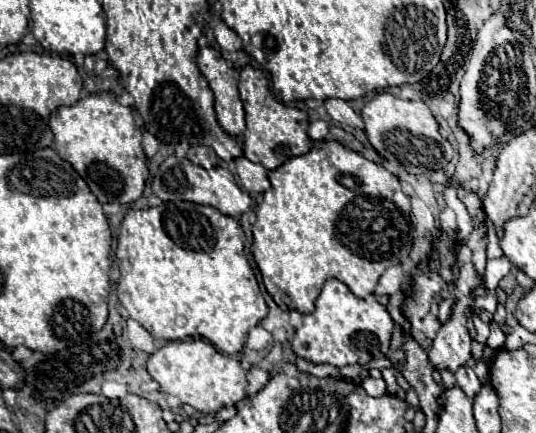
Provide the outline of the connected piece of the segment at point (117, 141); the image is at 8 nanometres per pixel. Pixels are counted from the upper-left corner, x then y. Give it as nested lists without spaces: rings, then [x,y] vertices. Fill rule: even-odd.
[[[92,93],[80,99],[72,107],[60,107],[56,109],[56,115],[52,113],[50,117],[50,129],[54,133],[54,143],[56,151],[62,159],[66,159],[78,175],[88,183],[90,191],[96,195],[96,199],[104,203],[120,203],[120,205],[130,205],[134,203],[146,185],[148,179],[148,167],[146,167],[146,155],[142,151],[140,139],[142,133],[136,127],[134,113],[130,107],[122,107],[110,93]]]

